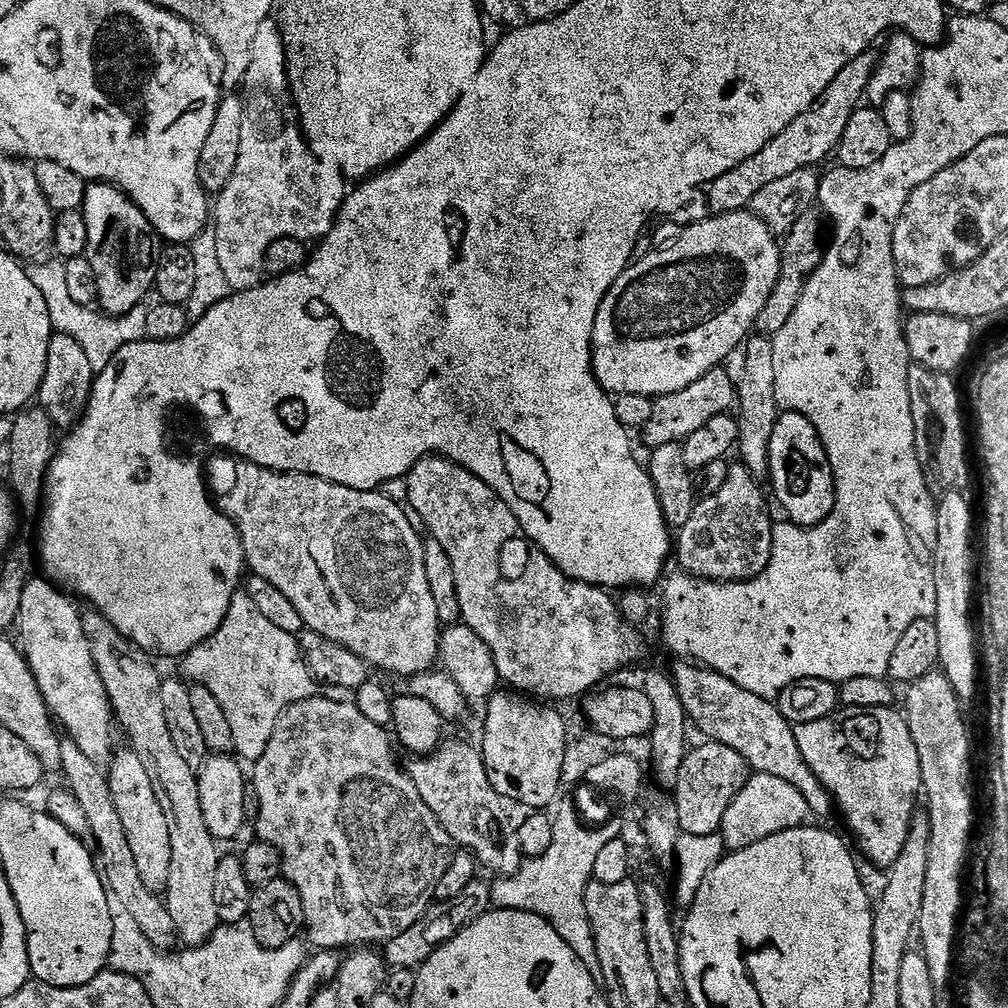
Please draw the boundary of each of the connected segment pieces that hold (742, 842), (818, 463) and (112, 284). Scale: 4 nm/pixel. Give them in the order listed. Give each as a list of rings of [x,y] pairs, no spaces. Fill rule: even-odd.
[[[756,772],[749,775],[746,786],[742,786],[734,802],[730,802],[730,810],[726,810],[726,818],[722,818],[719,834],[724,839],[725,849],[745,848],[782,830],[801,827],[807,816],[810,816],[810,809],[806,798],[793,784],[765,772]]]
[[[781,411],[778,422],[774,426],[774,434],[770,434],[770,454],[768,455],[770,481],[782,507],[788,511],[787,519],[802,527],[812,527],[823,524],[836,508],[836,480],[837,473],[832,471],[832,463],[828,451],[824,448],[818,430],[801,412]]]
[[[92,182],[87,185],[82,213],[86,222],[86,234],[88,235],[88,247],[86,257],[93,267],[96,275],[96,291],[98,304],[109,316],[122,316],[132,307],[145,303],[157,283],[158,237],[152,228],[152,223],[142,214],[142,210],[129,198],[125,192],[121,192],[111,182]]]

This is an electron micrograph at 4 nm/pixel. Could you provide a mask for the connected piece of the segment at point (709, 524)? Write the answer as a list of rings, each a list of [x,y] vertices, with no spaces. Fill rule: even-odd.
[[[736,462],[736,465],[728,468],[724,485],[716,493],[697,501],[686,526],[679,529],[676,540],[676,559],[678,558],[683,571],[700,578],[725,582],[749,580],[765,570],[771,560],[775,523],[757,483],[757,477],[743,463]]]

